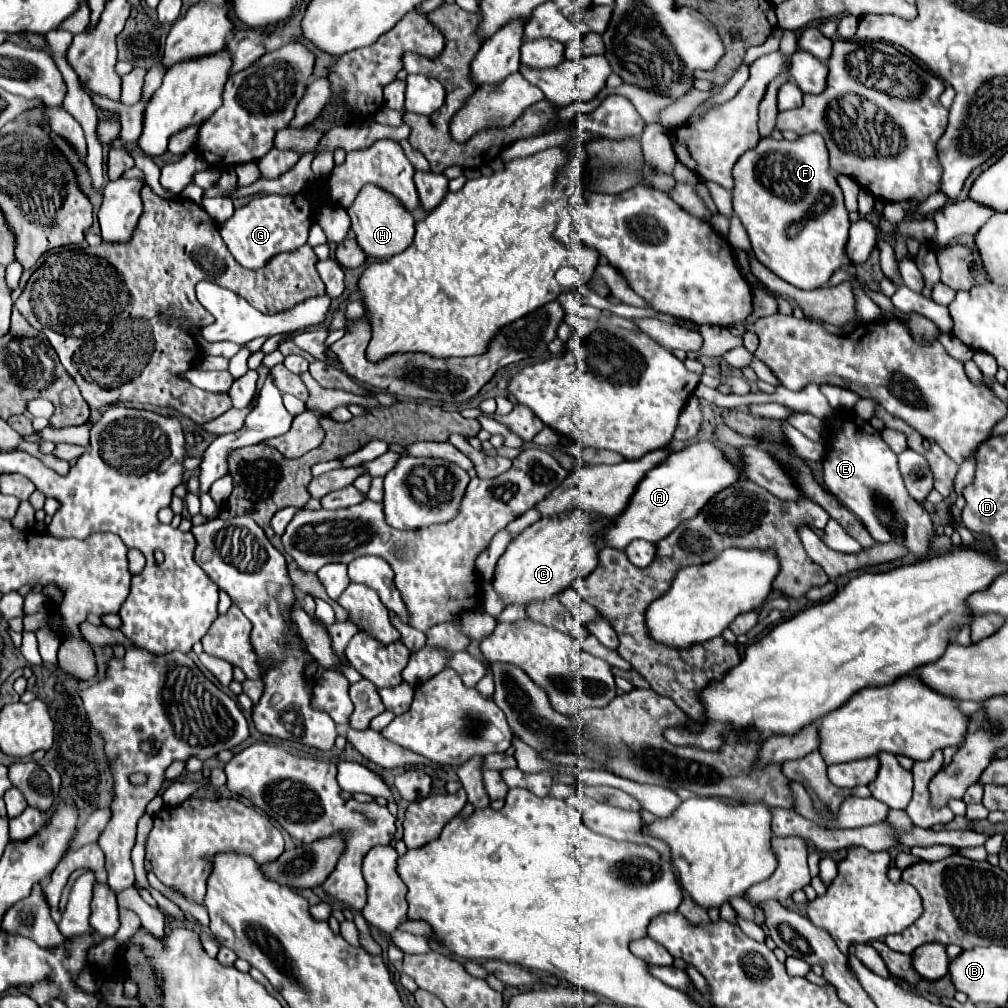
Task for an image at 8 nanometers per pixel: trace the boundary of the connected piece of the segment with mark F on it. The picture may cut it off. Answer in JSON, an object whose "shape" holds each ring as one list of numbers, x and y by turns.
{"shape":[[806,134,800,136,796,142,774,138,760,140,758,146,746,152,734,166,734,180,734,214,742,220,756,258,778,278,786,280,796,288,814,290,828,284,830,276,838,268,852,264,846,254,850,218,844,206,842,190,834,174,830,172,828,150,820,134]]}

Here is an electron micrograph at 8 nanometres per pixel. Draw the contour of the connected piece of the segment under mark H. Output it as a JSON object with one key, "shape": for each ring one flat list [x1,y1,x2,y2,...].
{"shape":[[364,186,354,200,354,204,348,208,348,214,352,218,352,230,356,232,356,240,360,248,374,258,392,258,400,252,404,252,414,238,414,220,412,214,400,206,400,202,390,196,386,190,380,190,378,186]]}

